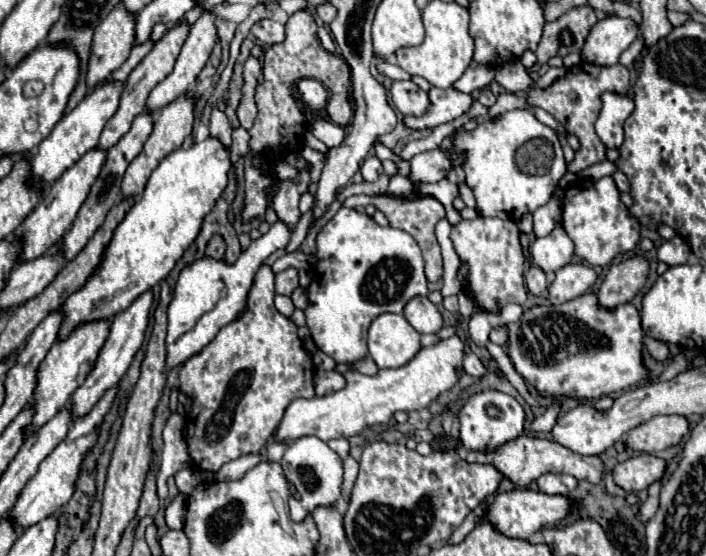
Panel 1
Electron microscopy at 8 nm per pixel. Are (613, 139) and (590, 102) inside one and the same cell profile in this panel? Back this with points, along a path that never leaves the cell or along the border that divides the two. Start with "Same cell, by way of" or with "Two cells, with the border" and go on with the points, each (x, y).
Two cells, with the border (607, 149), (595, 131), (595, 123), (601, 110), (600, 96), (605, 91), (617, 91), (620, 94), (627, 95)

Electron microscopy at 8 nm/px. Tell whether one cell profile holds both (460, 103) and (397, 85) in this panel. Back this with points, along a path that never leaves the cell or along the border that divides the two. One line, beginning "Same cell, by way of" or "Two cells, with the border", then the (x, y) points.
Two cells, with the border (402, 116), (424, 115), (424, 112), (427, 112), (428, 106), (430, 105), (430, 101), (428, 100), (428, 93)

